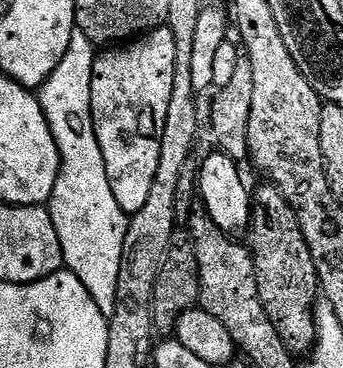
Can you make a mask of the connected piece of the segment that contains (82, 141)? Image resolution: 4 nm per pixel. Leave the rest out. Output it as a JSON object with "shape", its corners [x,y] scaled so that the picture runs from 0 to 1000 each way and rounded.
{"shape":[[[213,87],[198,136],[187,136],[187,158],[175,158],[175,179],[152,190],[117,242],[117,269],[181,432],[140,563],[175,647],[184,715],[222,745],[222,755],[233,755],[292,848],[318,861],[338,832],[338,755],[350,755],[373,579],[350,571],[327,530],[327,505],[315,505],[303,418],[292,418],[292,386],[274,361],[262,236],[277,149],[277,120],[242,87]]]}

